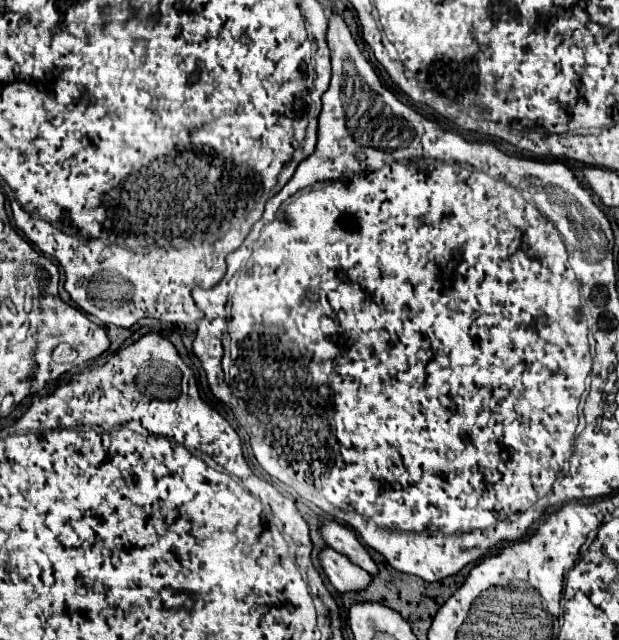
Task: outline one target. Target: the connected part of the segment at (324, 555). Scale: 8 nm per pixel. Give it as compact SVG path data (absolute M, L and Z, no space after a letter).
M322 547L318 553L320 565L332 583L332 587L340 593L346 591L360 591L370 583L370 573L366 573L362 567L354 565L346 555L336 553L332 547Z

